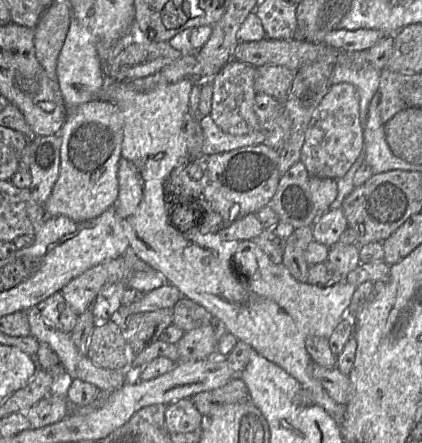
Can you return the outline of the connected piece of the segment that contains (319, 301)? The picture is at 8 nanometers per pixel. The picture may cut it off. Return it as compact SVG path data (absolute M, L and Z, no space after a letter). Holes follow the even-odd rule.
M182 80L177 83L170 83L159 86L156 89L146 93L131 90L130 88L128 88L127 82L114 82L110 87L110 102L116 105L116 107L118 108L123 123L123 140L118 170L119 194L115 203L115 207L116 213L122 220L125 226L125 230L127 232L130 244L129 251L136 254L139 258L149 264L154 270L161 273L167 282L176 286L179 289L183 297L187 297L205 307L212 314L214 319L218 319L223 322L227 331L233 334L237 338L237 340L246 342L259 355L275 363L276 365L284 369L288 374L293 376L300 383L302 390L310 393L313 403L322 407L333 419L335 419L339 423L339 425L341 425L345 415L345 406L339 405L333 399L331 399L322 387L321 383L314 378L314 362L312 361L309 353L307 352L307 349L305 347L305 341L309 336L319 336L325 338L329 338L331 336L333 330L335 329L339 321L345 316L347 316L347 311L357 286L349 284L348 282L346 282L346 280L333 286L327 287L318 287L312 284L302 283L300 281L297 281L283 264L273 263L253 240L224 241L221 239L218 233L201 233L197 229L197 225L195 223L194 228L184 232L177 230L171 223L173 220L171 209L175 208L172 205L169 205L168 207L166 203L164 185L169 174L180 164L191 158L187 147L186 122L190 114L189 97L193 86L194 84L191 81ZM247 248L250 248L255 252L257 260L259 261L259 268L257 269L254 275L248 278L240 275L234 268L235 266L238 266L238 252L241 251L242 253L243 251L246 251Z

